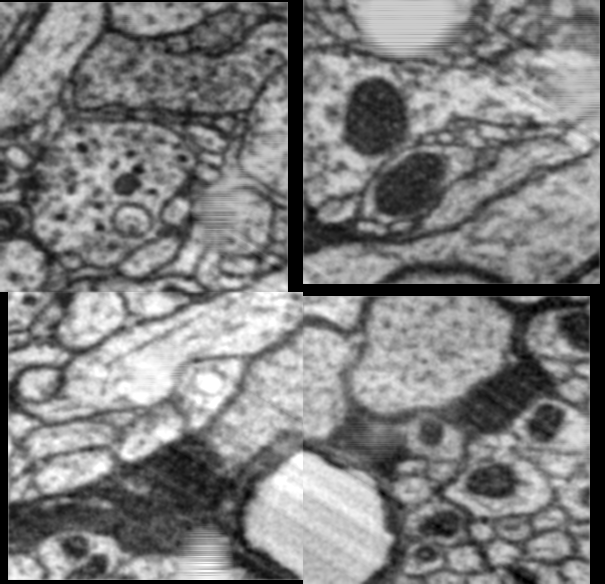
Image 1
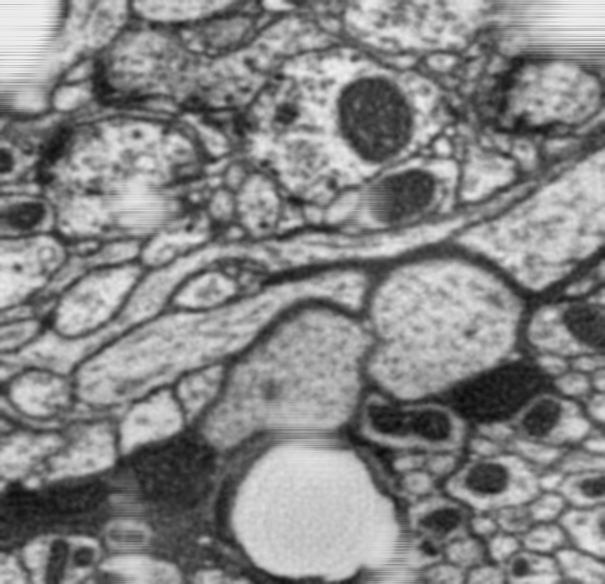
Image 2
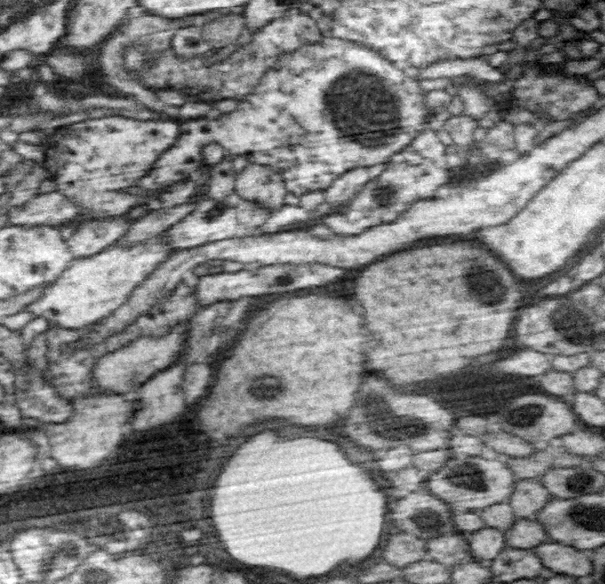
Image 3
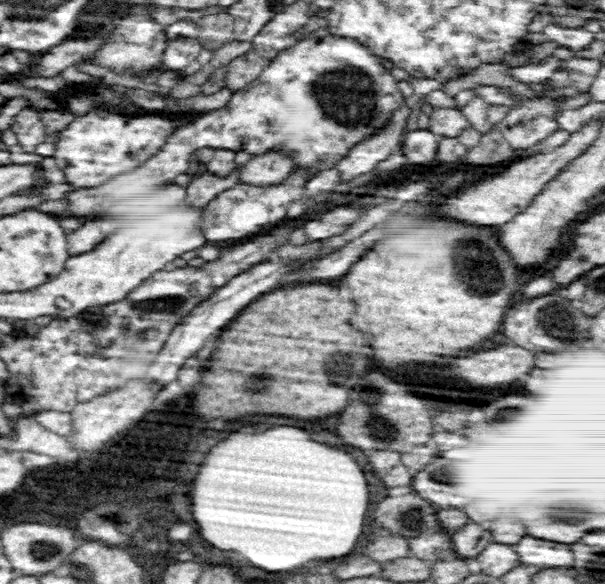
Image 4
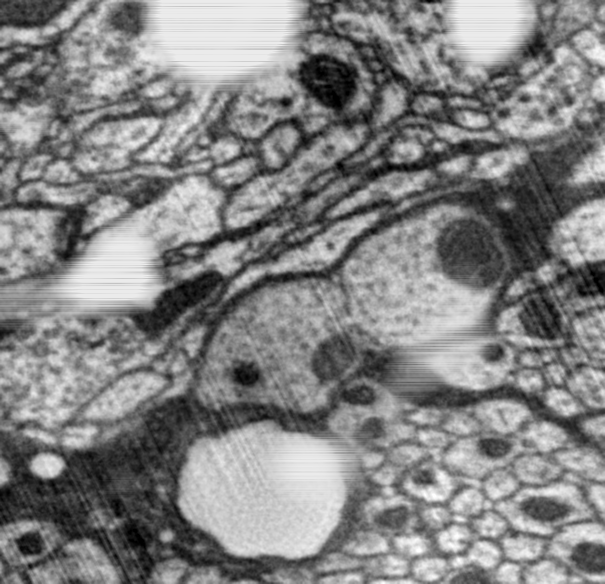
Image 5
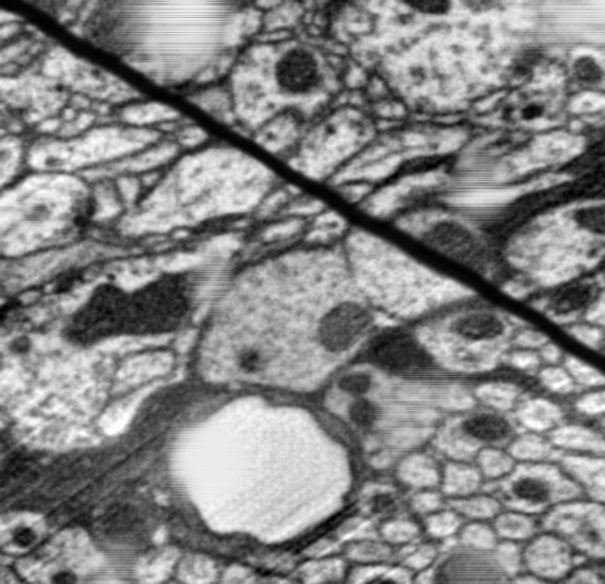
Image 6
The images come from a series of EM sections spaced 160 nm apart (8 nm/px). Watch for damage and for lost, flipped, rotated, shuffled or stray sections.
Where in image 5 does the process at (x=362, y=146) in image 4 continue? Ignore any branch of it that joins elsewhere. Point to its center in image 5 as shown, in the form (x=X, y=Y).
(x=395, y=99)

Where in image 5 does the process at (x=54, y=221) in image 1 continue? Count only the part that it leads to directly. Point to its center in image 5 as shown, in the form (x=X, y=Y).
(x=109, y=148)

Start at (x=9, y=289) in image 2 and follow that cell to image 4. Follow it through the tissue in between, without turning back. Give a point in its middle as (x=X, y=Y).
(x=25, y=250)

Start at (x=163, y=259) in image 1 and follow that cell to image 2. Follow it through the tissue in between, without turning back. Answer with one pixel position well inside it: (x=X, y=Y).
(x=189, y=231)

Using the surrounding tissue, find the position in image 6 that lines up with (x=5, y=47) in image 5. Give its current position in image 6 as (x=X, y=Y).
(x=17, y=28)

